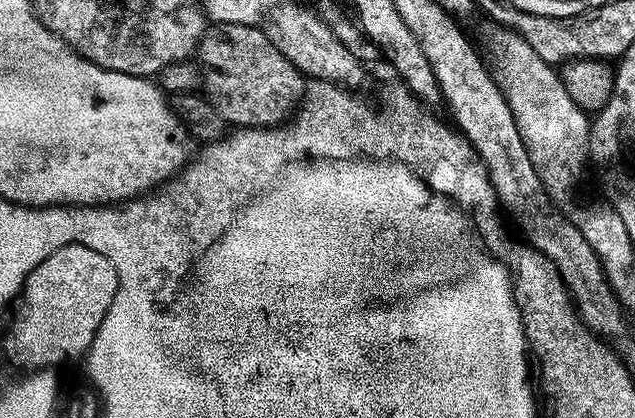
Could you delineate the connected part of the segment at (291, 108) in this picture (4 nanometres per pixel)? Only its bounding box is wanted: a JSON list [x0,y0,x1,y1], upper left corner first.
[198,25,306,129]

